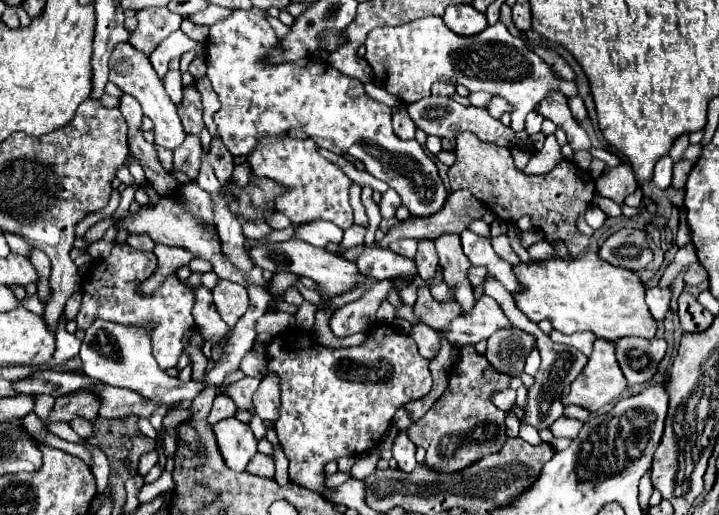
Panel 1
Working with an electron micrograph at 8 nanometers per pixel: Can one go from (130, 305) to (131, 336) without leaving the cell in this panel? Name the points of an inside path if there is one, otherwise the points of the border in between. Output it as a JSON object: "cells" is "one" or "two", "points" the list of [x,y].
{"cells":"two","points":[[85,330],[97,318],[125,326],[142,326],[145,322],[153,324],[149,332],[152,355],[160,369],[165,370]]}

